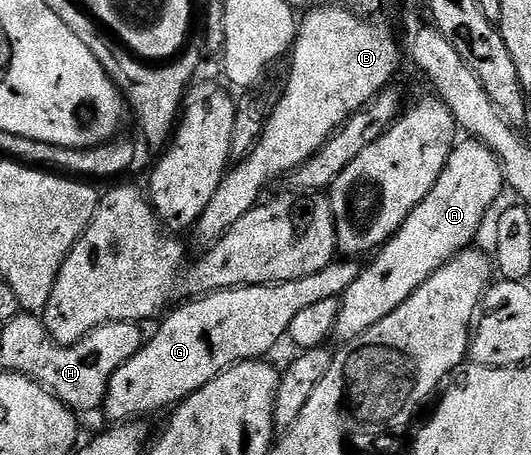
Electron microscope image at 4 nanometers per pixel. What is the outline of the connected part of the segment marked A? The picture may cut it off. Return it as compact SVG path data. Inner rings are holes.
M460 141L453 147L434 189L426 193L426 197L406 217L406 221L396 230L396 234L375 252L372 264L363 272L357 274L352 284L345 289L340 299L340 312L334 332L335 338L341 344L352 343L362 333L366 333L382 317L390 317L398 305L402 305L411 297L421 285L432 276L435 271L442 269L442 265L449 263L460 251L469 250L484 223L484 214L496 203L496 198L506 191L504 174L500 168L500 161L495 153L479 141Z

